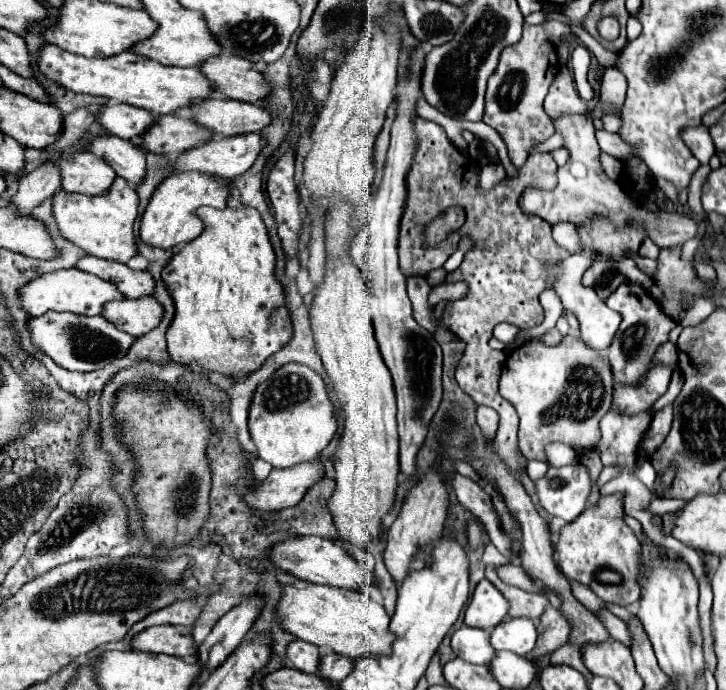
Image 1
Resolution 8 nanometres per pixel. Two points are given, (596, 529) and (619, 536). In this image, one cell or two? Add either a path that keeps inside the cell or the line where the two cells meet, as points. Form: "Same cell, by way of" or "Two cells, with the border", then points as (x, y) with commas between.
Same cell, by way of (593, 532)

